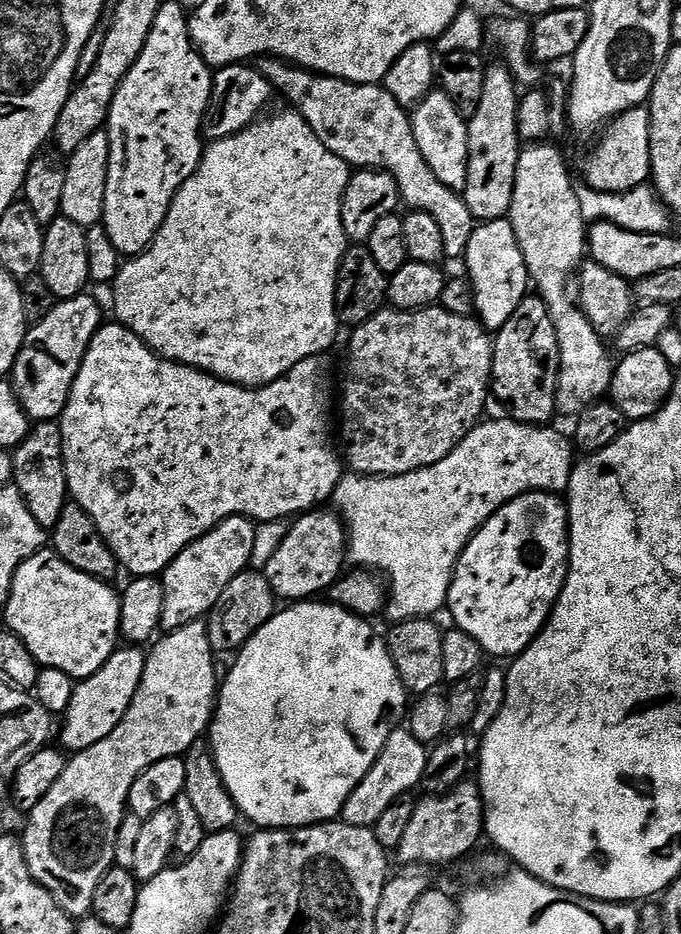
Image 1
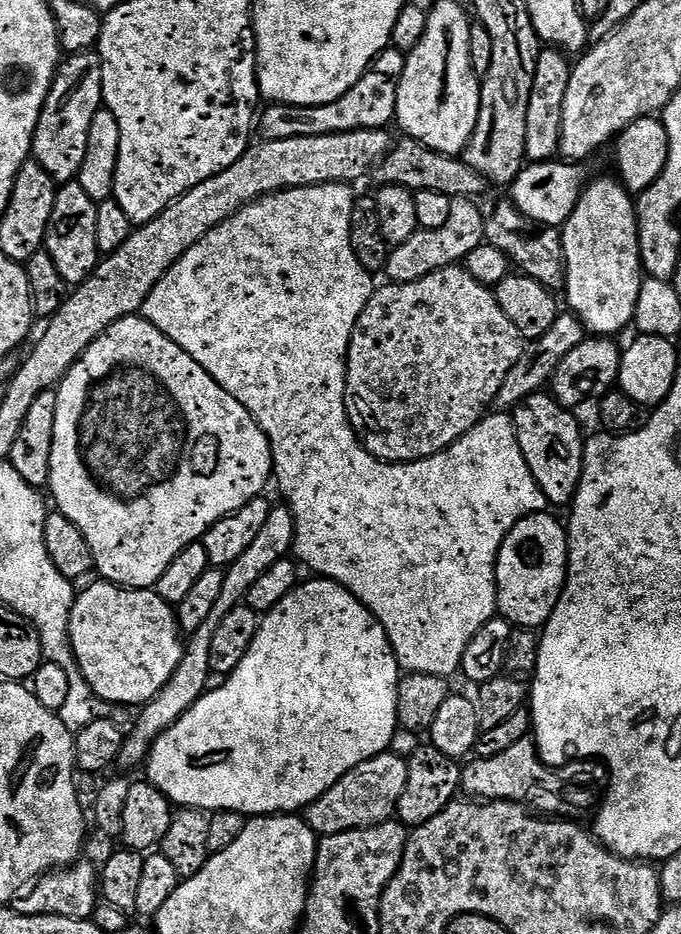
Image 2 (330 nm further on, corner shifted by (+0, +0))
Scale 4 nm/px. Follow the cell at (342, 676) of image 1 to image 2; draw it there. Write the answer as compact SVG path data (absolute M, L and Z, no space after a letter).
M323 578L308 579L312 580L305 584L304 581L297 583L296 589L286 594L286 598L278 602L278 606L263 613L260 629L254 642L250 642L250 650L246 650L246 658L238 662L238 670L227 676L221 683L224 685L205 692L191 710L182 714L182 718L174 722L170 730L166 730L153 742L146 761L146 780L162 790L162 794L166 794L173 805L180 808L198 808L209 814L240 812L246 818L296 814L322 798L322 794L326 794L326 790L330 790L346 774L350 774L354 766L389 751L391 740L398 729L398 686L402 675L400 663L396 661L396 655L390 646L390 638L378 618L374 618L374 614L370 614L370 610L366 610L366 606L362 606L362 602L358 602L358 598L354 598L354 594L346 591L341 584Z

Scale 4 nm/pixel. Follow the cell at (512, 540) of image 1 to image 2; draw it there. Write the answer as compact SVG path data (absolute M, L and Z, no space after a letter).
M545 510L523 516L502 542L496 559L496 606L499 615L520 630L543 629L550 614L554 614L554 606L558 606L558 598L568 581L568 534L565 525L561 521L559 524L550 513Z

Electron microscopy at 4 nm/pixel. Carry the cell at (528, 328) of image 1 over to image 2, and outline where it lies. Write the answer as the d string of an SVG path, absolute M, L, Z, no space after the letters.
M538 391L530 398L517 404L511 413L516 423L518 446L522 446L522 454L526 458L526 466L530 466L530 474L534 474L534 482L546 494L549 505L571 505L584 469L584 445L586 436L580 433L580 424L576 421L577 413L564 408L556 397Z

